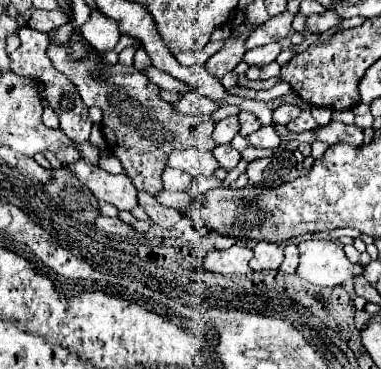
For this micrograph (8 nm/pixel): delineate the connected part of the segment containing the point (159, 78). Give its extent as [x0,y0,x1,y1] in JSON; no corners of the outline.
[145,67,189,95]

